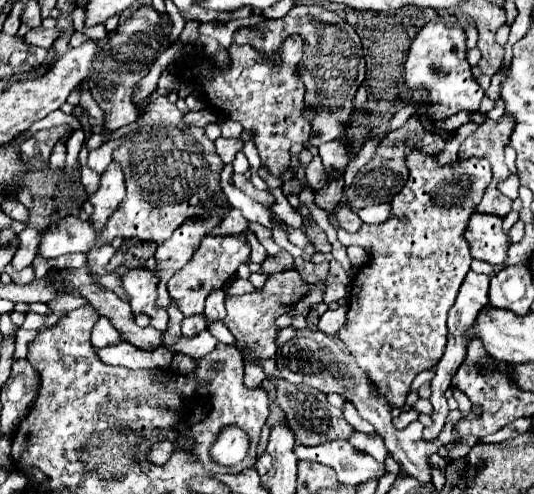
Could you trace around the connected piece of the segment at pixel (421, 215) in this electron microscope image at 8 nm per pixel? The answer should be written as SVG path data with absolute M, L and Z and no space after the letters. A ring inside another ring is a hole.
M411 151L411 155L407 157L407 167L409 167L409 181L405 183L405 187L399 191L399 195L391 201L391 217L381 223L381 225L363 225L357 233L347 233L339 223L337 223L337 217L335 213L329 213L329 221L331 225L335 227L337 231L337 239L343 243L343 245L361 245L367 253L369 253L369 261L363 265L363 269L355 275L353 279L353 287L351 287L351 301L349 301L349 311L347 311L347 321L345 325L339 329L339 339L345 343L345 347L355 355L357 359L357 365L367 369L369 375L371 375L371 381L379 387L379 391L387 397L387 401L391 403L391 407L403 407L405 405L405 399L407 399L407 393L411 389L411 383L413 379L425 371L425 369L431 369L439 363L439 359L443 357L445 353L445 345L447 345L447 311L449 307L453 305L455 297L457 297L457 291L469 271L469 265L473 261L471 253L469 253L469 245L467 245L467 239L463 239L463 229L467 229L467 221L471 219L471 213L475 213L475 207L479 205L481 197L483 197L483 191L487 189L487 185L491 183L491 169L489 169L489 161L487 159L479 159L479 157L471 157L467 161L453 161L451 165L439 165L437 163L437 153L423 153L423 151ZM399 217L405 217L407 221L401 221Z

